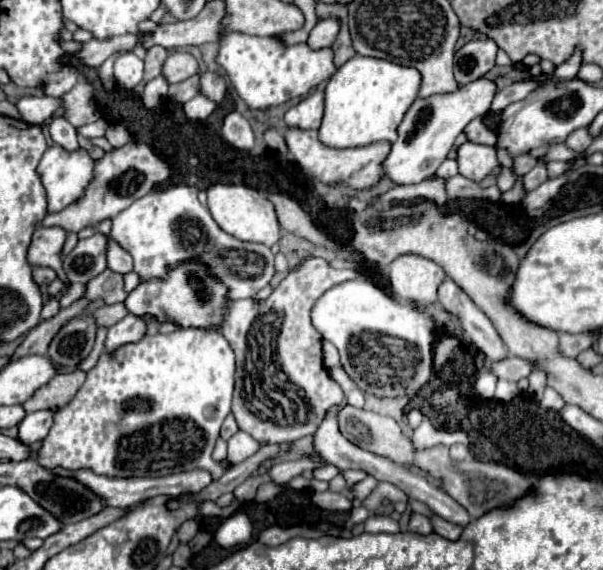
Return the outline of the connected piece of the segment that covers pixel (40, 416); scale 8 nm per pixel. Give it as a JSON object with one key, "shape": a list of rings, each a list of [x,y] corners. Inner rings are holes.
{"shape":[[[50,410],[32,412],[22,420],[20,426],[22,428],[18,428],[18,436],[16,436],[18,442],[22,442],[26,446],[30,446],[34,442],[40,442],[52,426],[52,412]]]}

